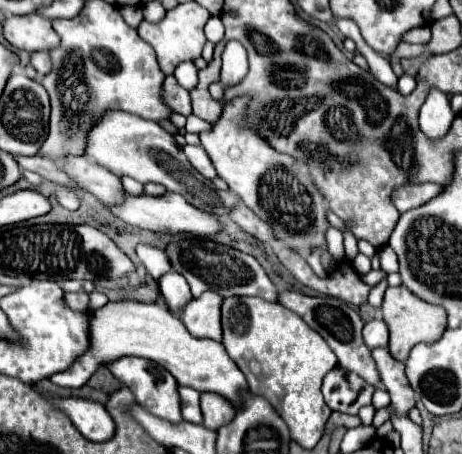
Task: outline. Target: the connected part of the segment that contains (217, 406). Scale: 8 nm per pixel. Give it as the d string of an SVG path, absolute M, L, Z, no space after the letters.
M203 392L201 394L201 410L203 410L203 426L211 430L219 430L231 416L235 416L235 408L229 400L225 400L221 394L215 392Z

